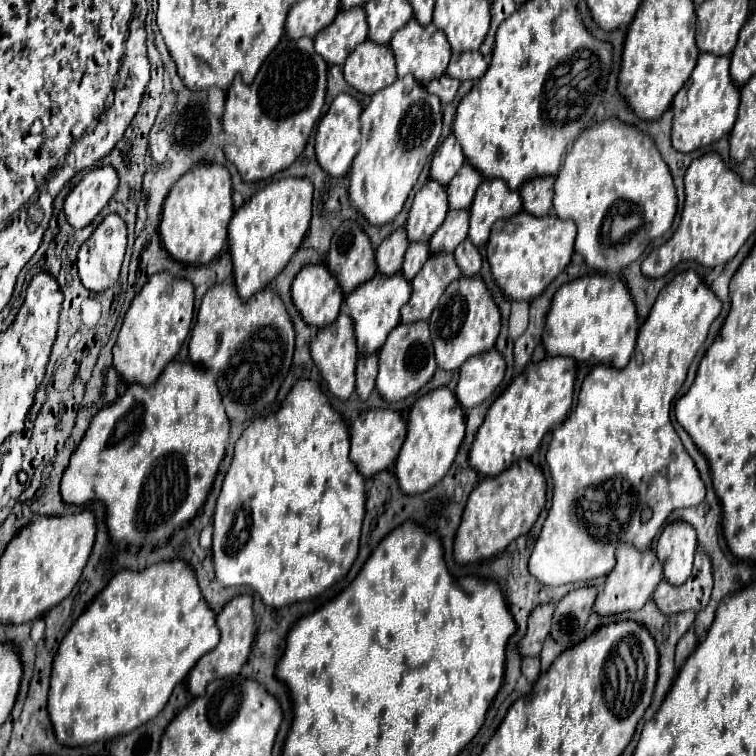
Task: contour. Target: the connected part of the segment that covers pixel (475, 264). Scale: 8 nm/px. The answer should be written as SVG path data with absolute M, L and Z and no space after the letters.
M470 239L462 241L462 243L456 247L454 257L456 257L456 263L460 265L464 277L466 277L466 275L468 275L468 277L470 277L470 275L476 275L476 273L480 271L480 267L482 267L482 257L480 257L478 249L472 245Z

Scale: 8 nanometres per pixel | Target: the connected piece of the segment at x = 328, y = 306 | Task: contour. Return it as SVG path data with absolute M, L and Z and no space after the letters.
M304 265L294 279L292 301L308 325L326 327L338 317L344 293L324 265Z

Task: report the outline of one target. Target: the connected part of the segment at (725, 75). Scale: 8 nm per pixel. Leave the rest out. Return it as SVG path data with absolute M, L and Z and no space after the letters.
M702 53L698 57L698 63L688 83L674 97L674 105L672 105L674 107L674 125L672 125L674 149L688 153L728 135L738 115L738 91L740 89L730 77L730 57Z

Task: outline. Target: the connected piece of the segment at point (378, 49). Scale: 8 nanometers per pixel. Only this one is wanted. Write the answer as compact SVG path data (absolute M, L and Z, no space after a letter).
M364 41L360 43L350 57L344 63L344 79L358 89L364 95L374 95L380 89L386 89L388 85L392 85L396 81L396 61L394 61L394 53L390 49L390 45L378 45L374 41Z

